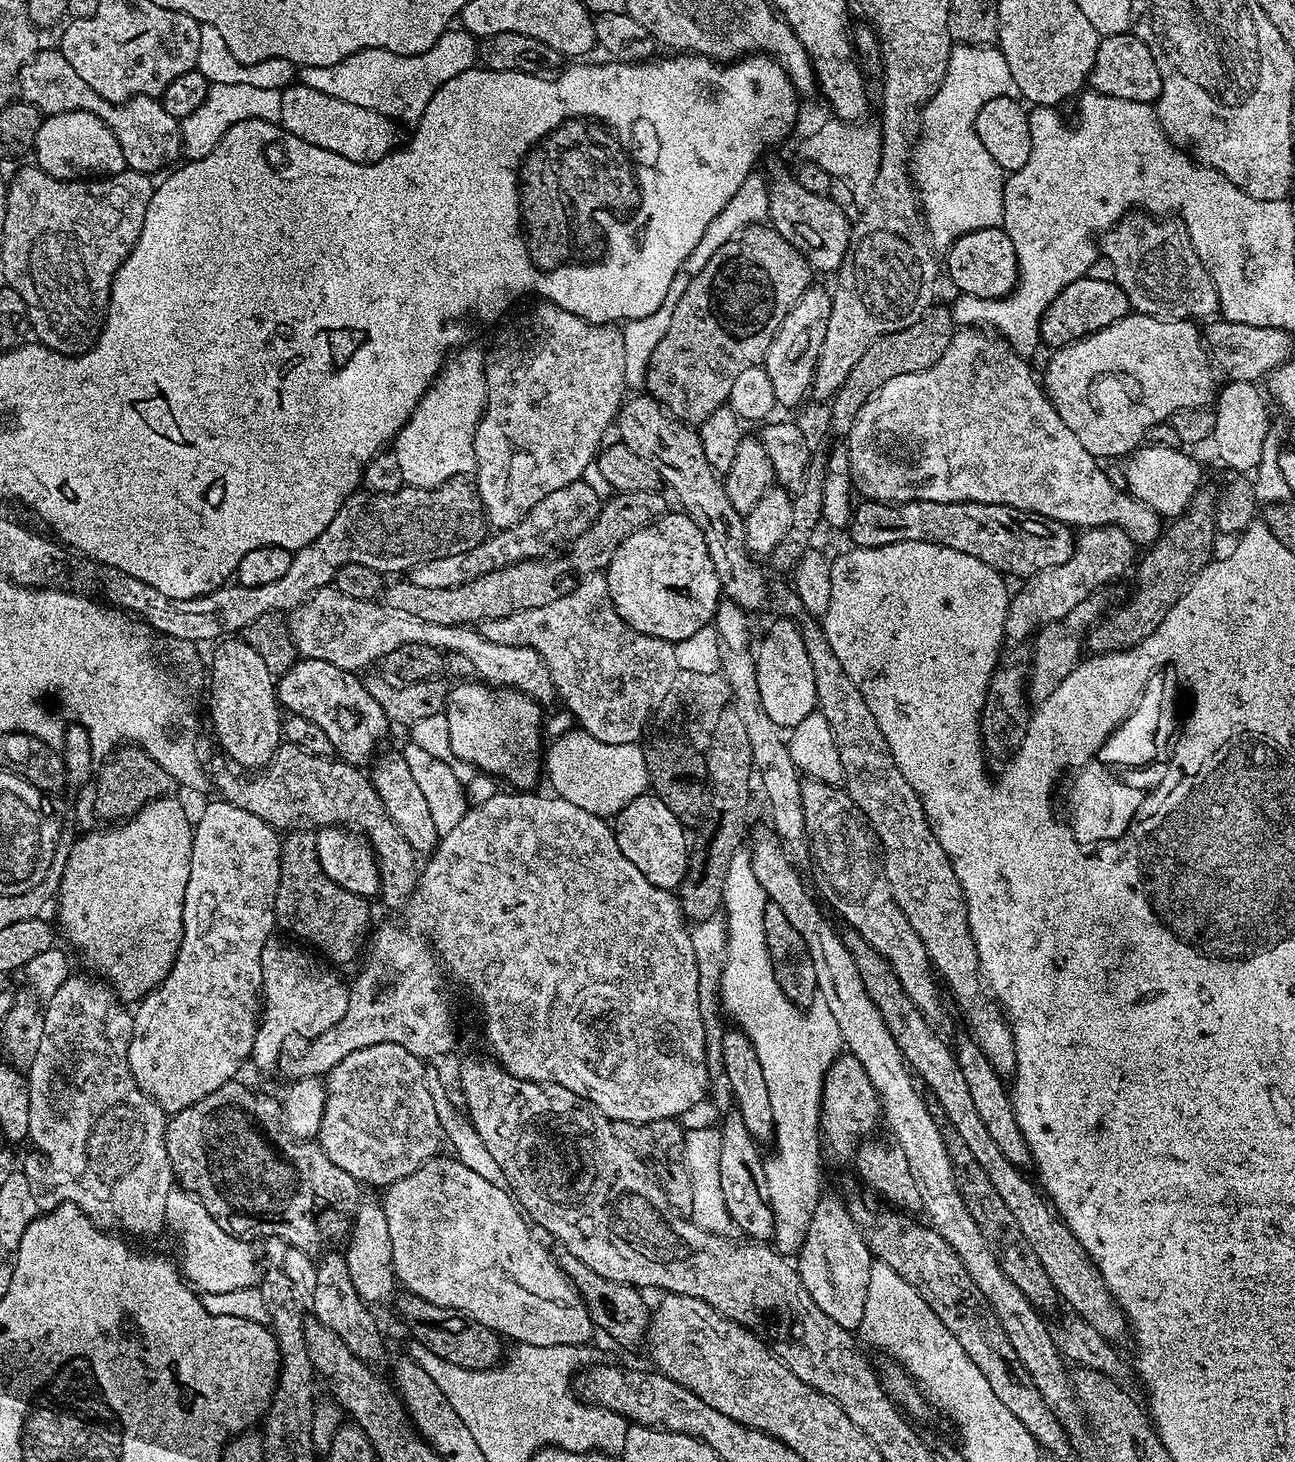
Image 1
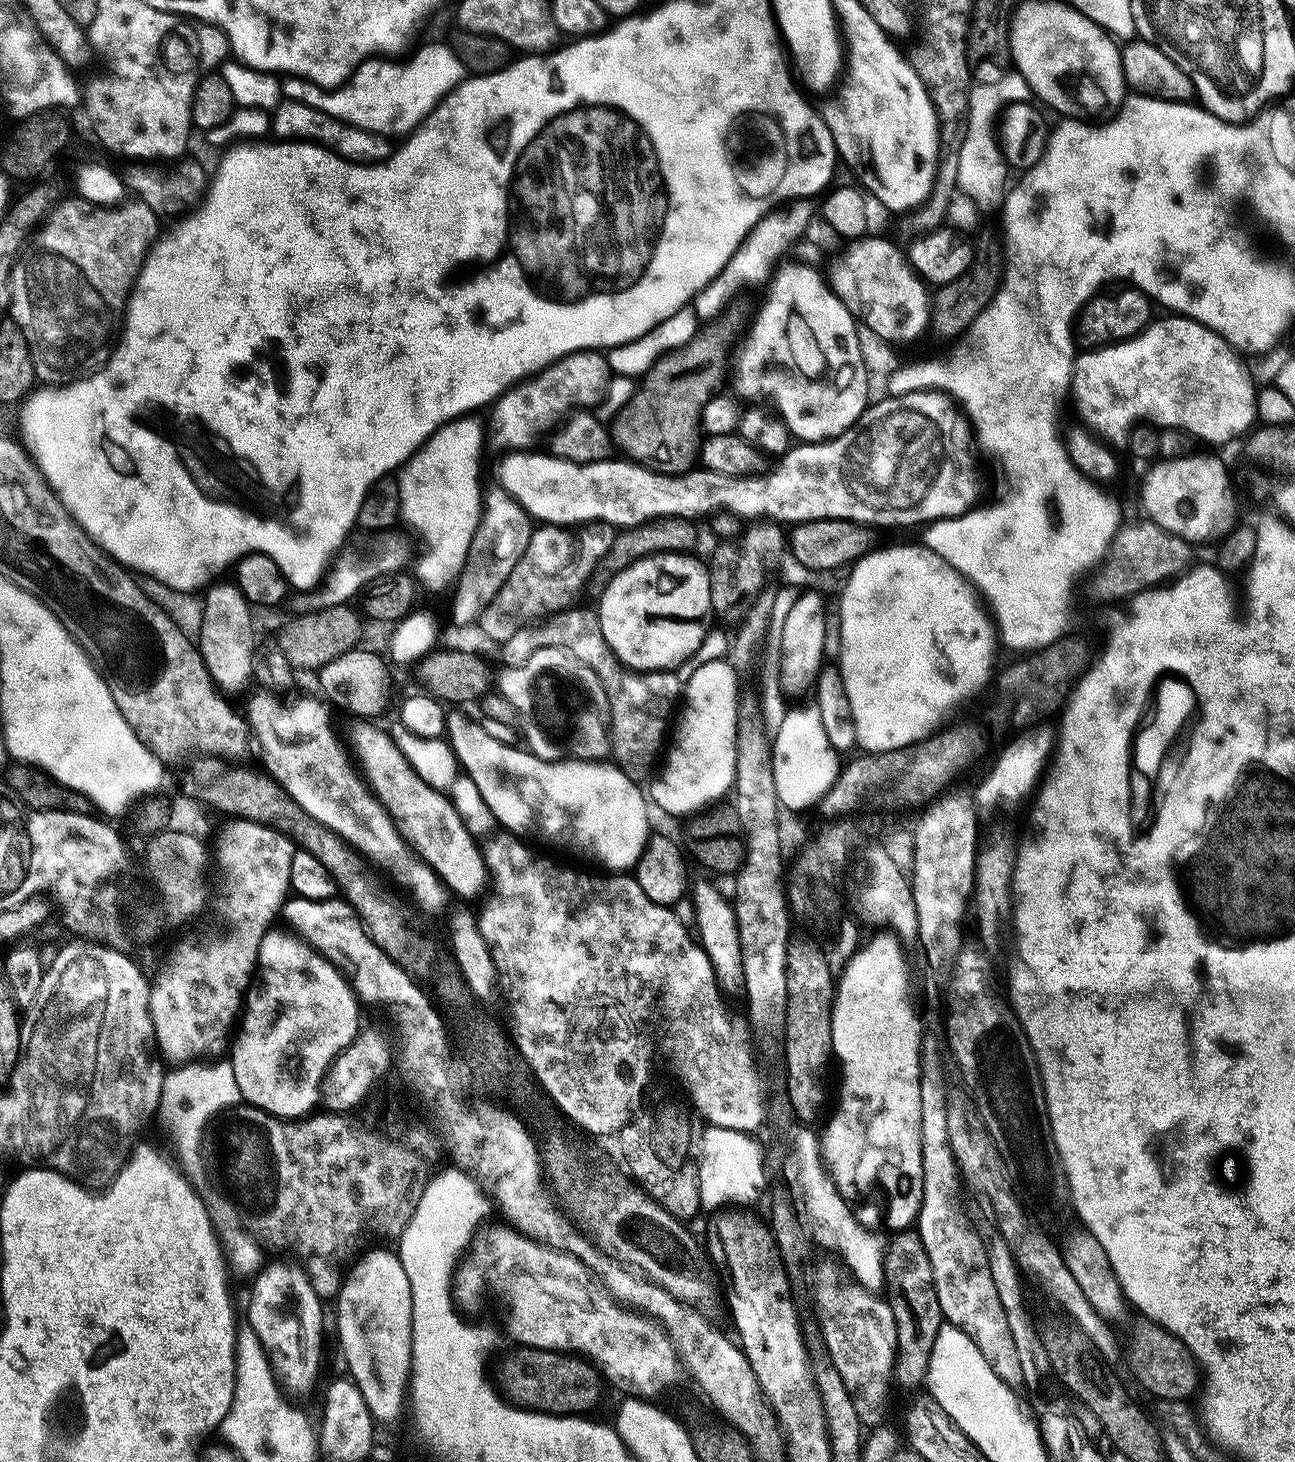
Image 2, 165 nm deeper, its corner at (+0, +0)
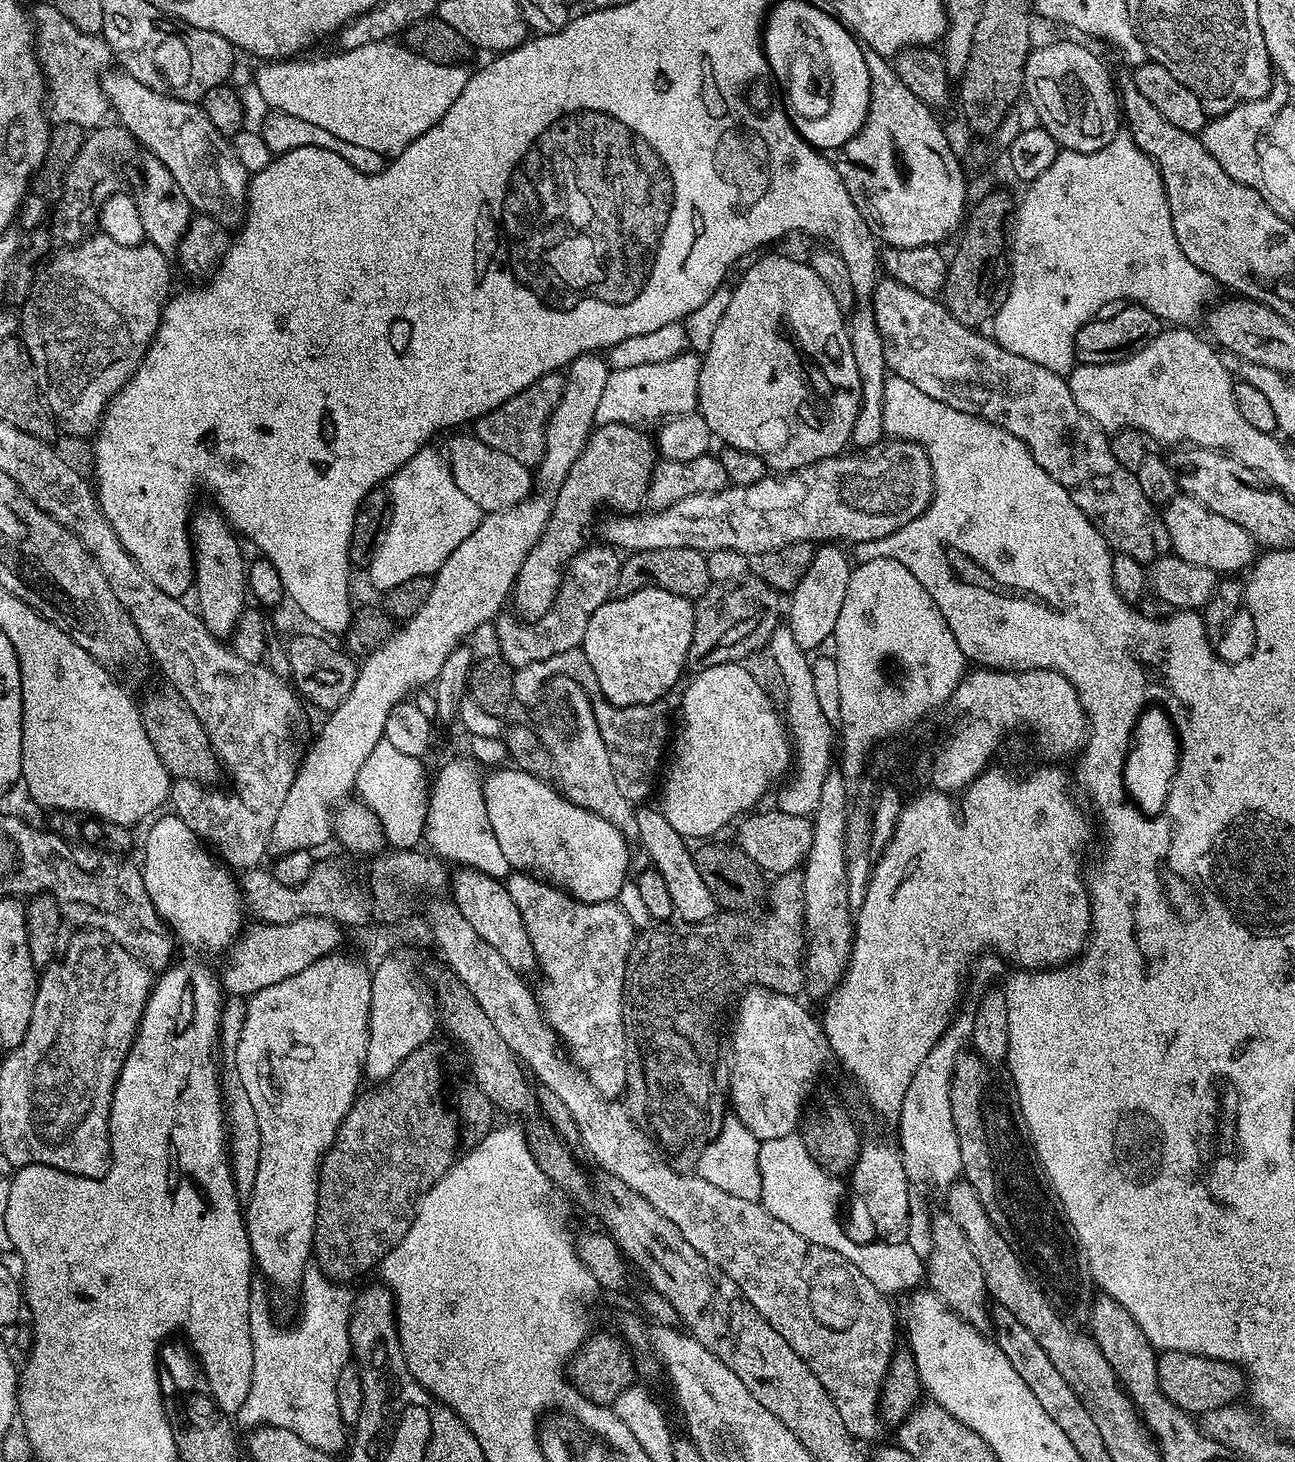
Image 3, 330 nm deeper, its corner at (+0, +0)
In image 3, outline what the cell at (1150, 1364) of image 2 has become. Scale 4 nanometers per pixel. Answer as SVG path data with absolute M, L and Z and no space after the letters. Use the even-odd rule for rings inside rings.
M1161 1351L1156 1361L1158 1384L1162 1386L1162 1394L1166 1394L1166 1398L1170 1398L1174 1406L1189 1414L1203 1414L1231 1405L1235 1401L1232 1399L1246 1388L1245 1373L1222 1360L1211 1360L1189 1352Z

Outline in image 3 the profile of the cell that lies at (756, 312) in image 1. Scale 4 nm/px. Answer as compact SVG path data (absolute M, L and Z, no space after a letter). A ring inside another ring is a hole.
M635 423L599 425L588 437L574 466L570 466L570 474L566 474L560 487L555 489L552 516L530 554L526 554L526 562L522 562L522 570L518 570L511 594L511 599L516 600L515 611L525 621L539 620L556 603L565 565L585 548L589 539L588 527L596 512L595 504L608 504L618 499L620 492L641 497L647 493L652 474L658 467L658 448L653 437L651 440L636 428Z

